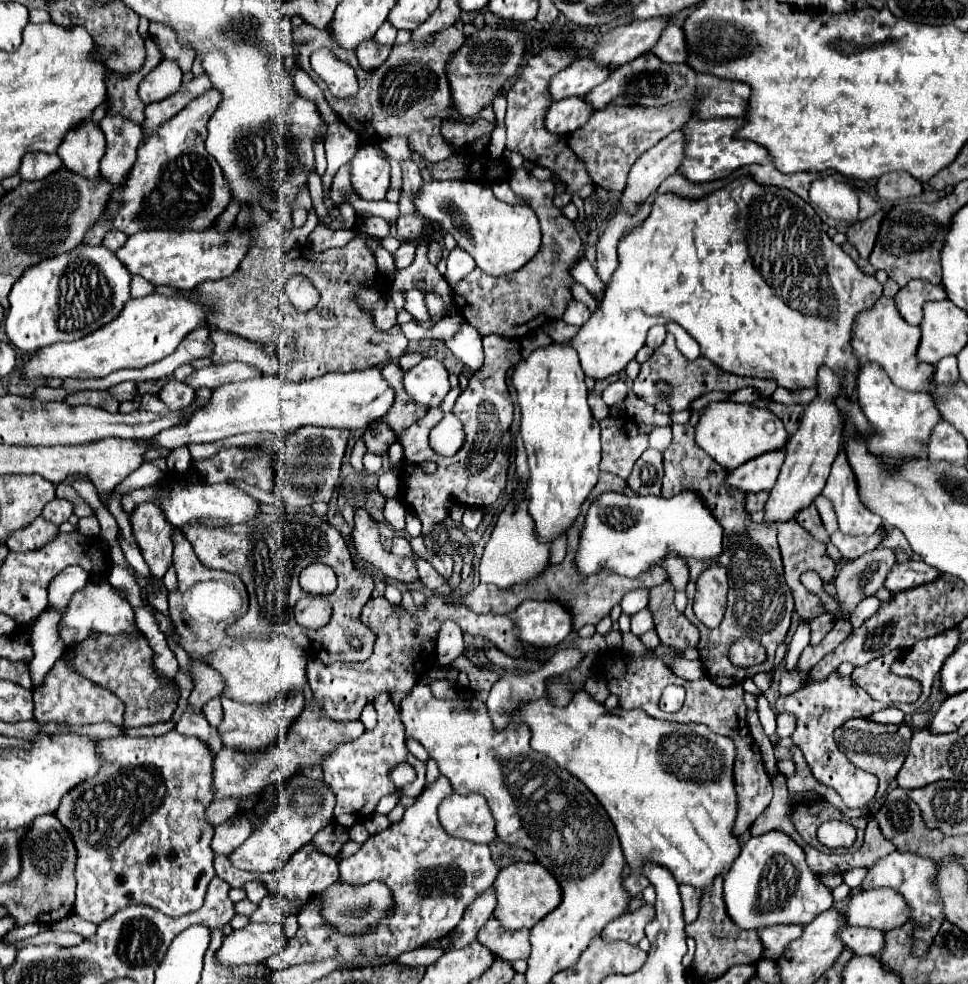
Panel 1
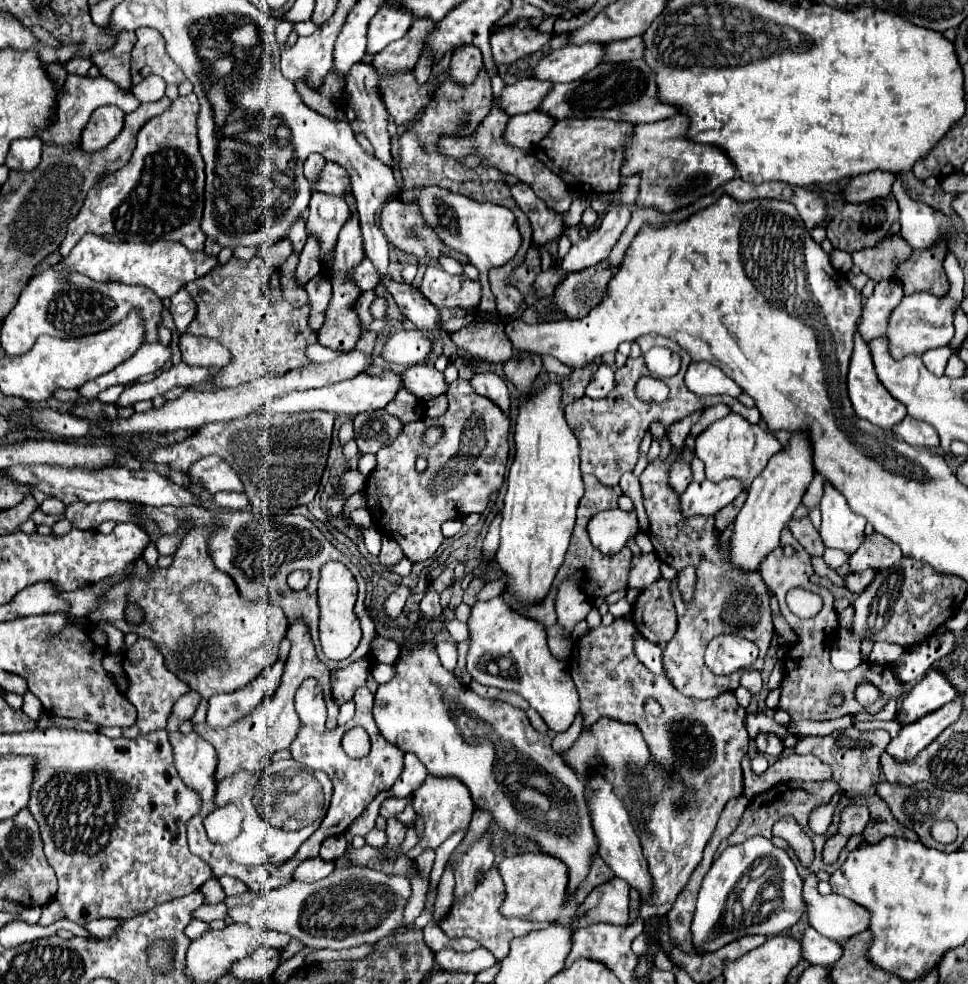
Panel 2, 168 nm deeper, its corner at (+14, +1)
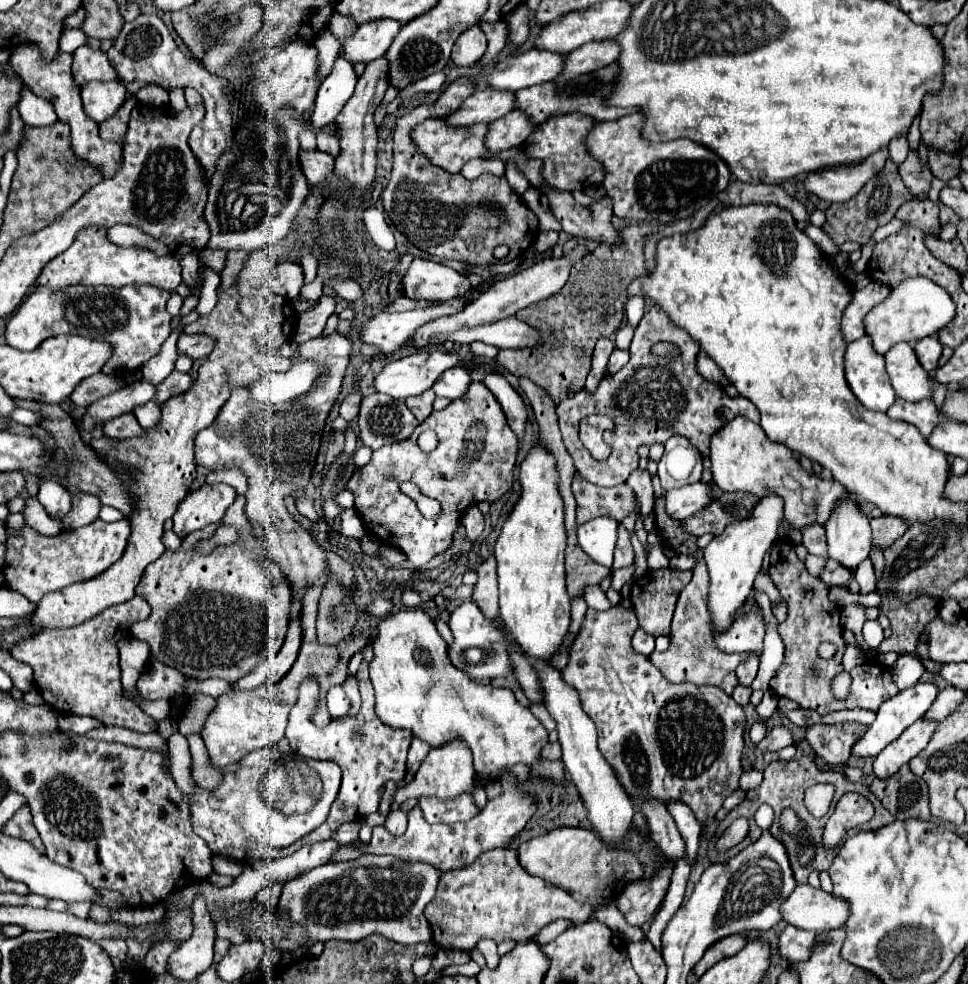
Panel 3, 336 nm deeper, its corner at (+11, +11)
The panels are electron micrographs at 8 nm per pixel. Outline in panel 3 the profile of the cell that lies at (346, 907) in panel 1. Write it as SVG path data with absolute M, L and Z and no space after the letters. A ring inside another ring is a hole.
M363 856L355 862L323 864L285 882L279 906L291 910L299 922L307 922L307 934L315 934L319 942L381 934L399 944L419 944L431 940L423 908L435 896L437 882L439 870L431 864L401 862L391 856Z

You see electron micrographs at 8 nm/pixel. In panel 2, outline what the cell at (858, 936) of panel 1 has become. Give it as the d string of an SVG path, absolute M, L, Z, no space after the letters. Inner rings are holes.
M806 928L802 936L802 948L804 948L804 960L820 966L832 966L844 954L844 946L840 942L822 936L814 928Z

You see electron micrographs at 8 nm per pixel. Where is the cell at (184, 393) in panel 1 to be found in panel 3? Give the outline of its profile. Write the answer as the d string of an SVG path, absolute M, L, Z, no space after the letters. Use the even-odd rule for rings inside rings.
M173 370L173 372L171 372L171 374L169 374L169 376L167 376L159 386L157 386L155 402L163 404L163 402L167 402L169 398L173 398L173 396L179 396L179 394L187 392L191 386L193 386L193 378L191 378L189 374Z

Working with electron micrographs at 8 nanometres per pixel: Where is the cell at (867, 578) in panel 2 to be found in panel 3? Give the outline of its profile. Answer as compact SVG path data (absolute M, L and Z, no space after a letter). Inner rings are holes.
M829 558L829 560L825 562L825 568L823 568L823 572L819 574L819 578L821 578L827 586L843 586L843 584L847 584L847 582L853 578L853 574L851 574L851 570L839 566L839 562L835 562L835 560Z

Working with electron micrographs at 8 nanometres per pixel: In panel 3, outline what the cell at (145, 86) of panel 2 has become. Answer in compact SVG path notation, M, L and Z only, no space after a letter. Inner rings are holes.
M145 86L143 90L139 90L139 94L135 94L139 102L147 104L147 106L155 106L155 108L161 108L161 106L167 106L169 104L169 94L167 90L161 90L159 86Z

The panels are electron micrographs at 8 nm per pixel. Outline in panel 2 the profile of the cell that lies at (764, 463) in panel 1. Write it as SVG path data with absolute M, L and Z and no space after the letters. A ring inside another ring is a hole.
M734 476L732 478L724 478L720 482L712 482L712 480L702 480L700 484L698 482L692 482L686 492L680 496L680 508L684 512L684 516L694 516L694 514L700 514L700 516L712 516L716 514L720 508L728 506L736 496L740 496L742 492L746 492L744 488L744 482L742 480L736 480Z

